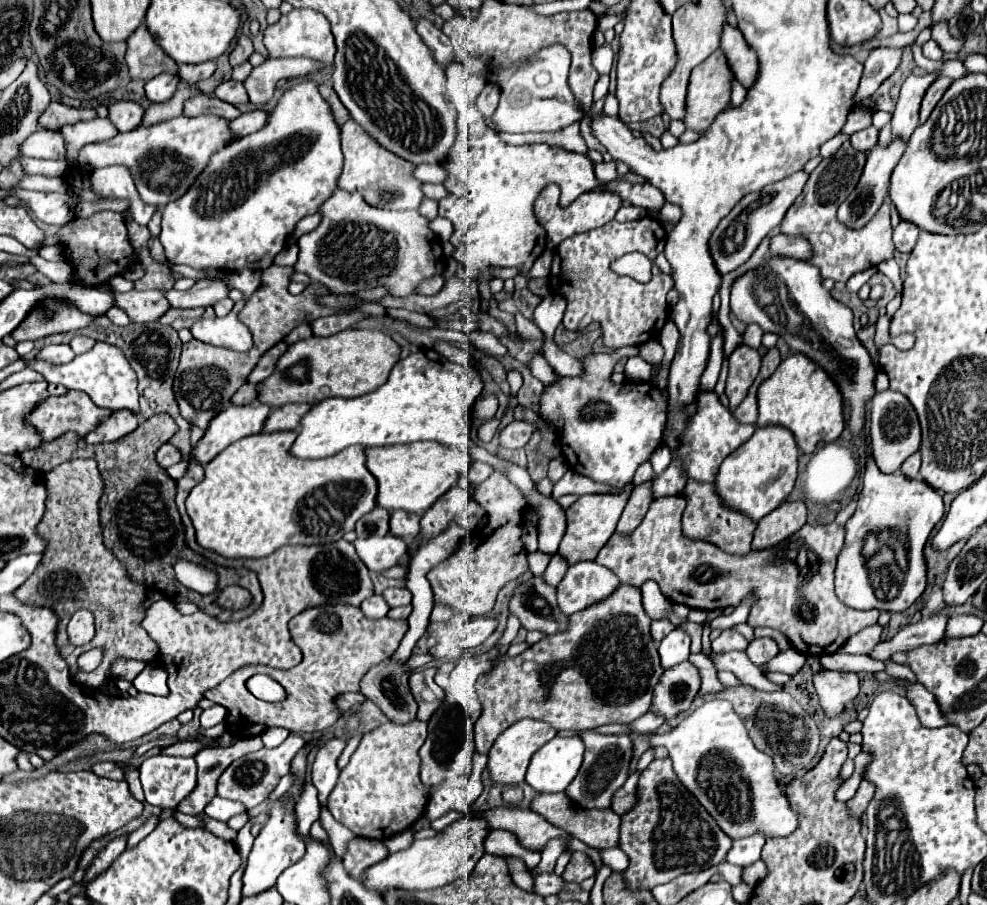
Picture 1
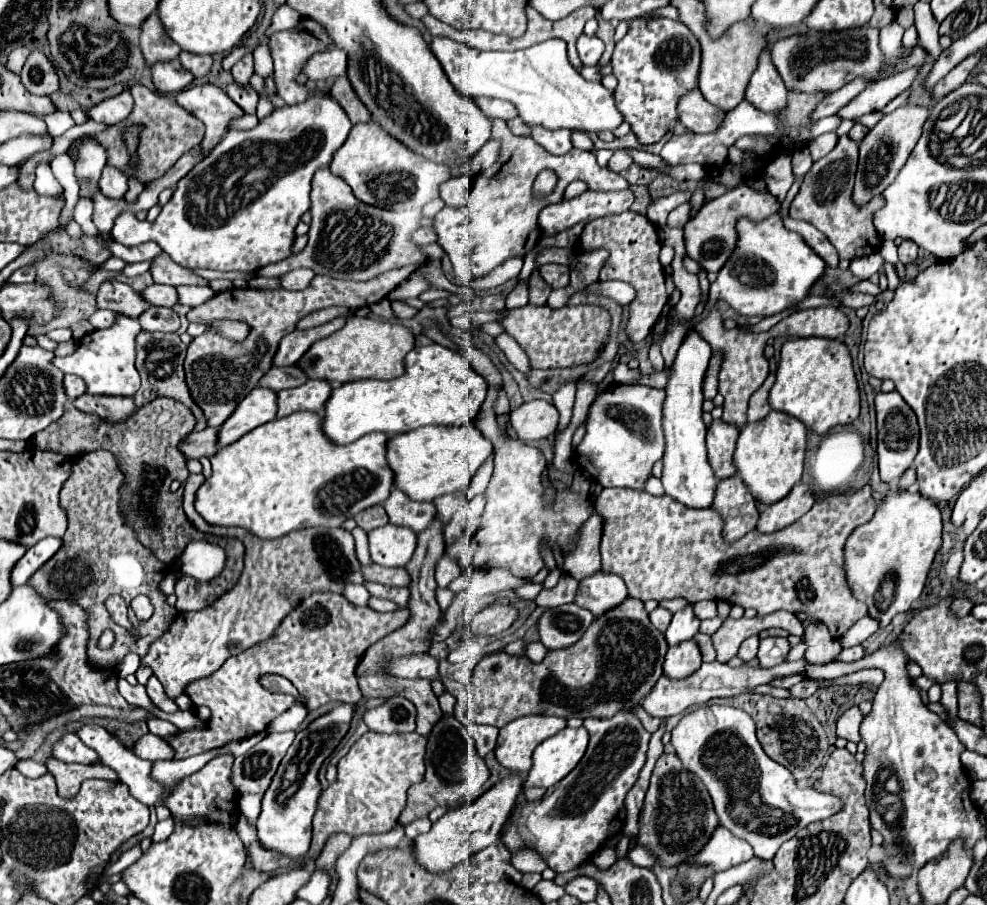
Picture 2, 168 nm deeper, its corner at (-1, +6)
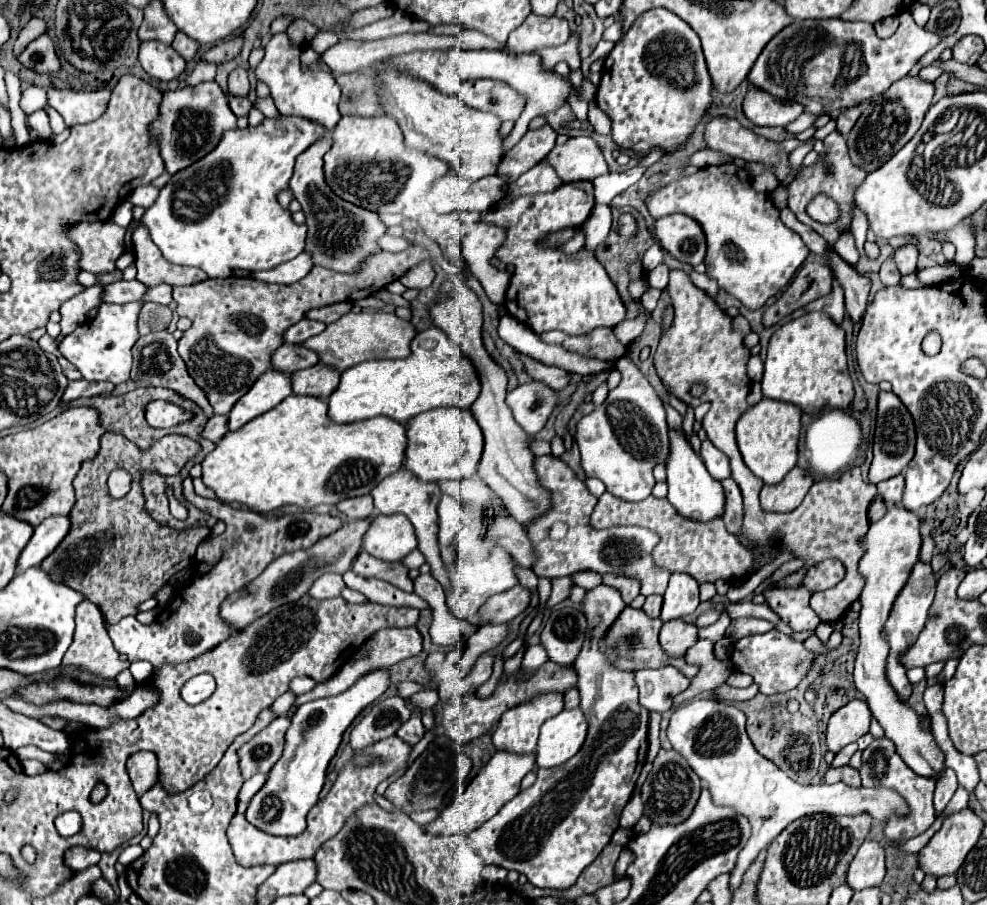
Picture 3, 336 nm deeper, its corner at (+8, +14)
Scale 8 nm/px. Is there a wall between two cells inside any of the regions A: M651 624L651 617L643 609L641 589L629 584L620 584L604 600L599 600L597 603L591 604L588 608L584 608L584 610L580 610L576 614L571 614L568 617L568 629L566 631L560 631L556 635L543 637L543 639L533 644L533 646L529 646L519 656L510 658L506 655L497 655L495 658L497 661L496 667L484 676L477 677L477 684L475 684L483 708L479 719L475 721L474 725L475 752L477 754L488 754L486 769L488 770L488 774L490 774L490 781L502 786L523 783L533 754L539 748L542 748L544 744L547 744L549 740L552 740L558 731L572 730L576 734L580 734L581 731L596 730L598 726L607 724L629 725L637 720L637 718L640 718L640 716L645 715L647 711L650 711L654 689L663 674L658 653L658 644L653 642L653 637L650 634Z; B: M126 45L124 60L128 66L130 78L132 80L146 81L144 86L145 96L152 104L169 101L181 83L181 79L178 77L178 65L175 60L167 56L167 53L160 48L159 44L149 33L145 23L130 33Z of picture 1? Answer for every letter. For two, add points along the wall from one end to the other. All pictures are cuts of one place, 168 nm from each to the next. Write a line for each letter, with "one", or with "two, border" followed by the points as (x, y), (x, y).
A: two, border (557, 731), (539, 719), (520, 719), (494, 740), (488, 753)
B: two, border (177, 75), (163, 72), (146, 81)

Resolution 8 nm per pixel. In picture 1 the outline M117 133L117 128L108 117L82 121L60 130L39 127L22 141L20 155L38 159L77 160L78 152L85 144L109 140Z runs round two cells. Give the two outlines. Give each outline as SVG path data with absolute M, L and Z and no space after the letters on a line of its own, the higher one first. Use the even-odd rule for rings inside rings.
M98 117L91 121L82 121L64 126L59 130L66 144L66 157L77 160L78 152L85 144L103 142L117 136L117 128L108 117Z
M39 127L20 146L21 157L66 159L66 144L59 130Z

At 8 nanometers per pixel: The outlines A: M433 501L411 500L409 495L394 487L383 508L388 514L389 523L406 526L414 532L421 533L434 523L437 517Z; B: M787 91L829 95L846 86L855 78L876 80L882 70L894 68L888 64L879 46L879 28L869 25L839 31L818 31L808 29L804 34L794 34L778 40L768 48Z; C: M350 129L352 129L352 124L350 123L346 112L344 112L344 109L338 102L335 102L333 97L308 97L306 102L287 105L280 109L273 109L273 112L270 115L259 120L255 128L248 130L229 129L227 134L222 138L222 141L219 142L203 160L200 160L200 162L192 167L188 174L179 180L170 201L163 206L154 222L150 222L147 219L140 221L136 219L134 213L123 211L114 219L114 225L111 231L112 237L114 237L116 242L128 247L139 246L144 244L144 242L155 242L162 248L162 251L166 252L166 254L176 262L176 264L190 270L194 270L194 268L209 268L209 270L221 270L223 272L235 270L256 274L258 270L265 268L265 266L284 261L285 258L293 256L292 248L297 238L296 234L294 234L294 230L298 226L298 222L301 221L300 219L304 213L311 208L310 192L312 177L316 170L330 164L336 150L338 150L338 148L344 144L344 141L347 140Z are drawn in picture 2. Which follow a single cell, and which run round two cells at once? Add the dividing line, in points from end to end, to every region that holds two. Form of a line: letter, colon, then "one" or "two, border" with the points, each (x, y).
A: one
B: one
C: one

